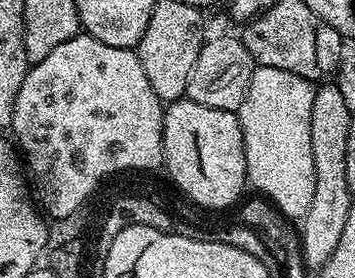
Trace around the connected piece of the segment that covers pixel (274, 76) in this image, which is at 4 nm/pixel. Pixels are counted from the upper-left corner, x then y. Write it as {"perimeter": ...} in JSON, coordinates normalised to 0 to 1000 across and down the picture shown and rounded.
{"perimeter":[[[718,234],[699,331],[665,399],[693,522],[693,633],[707,673],[718,669],[730,701],[746,705],[783,745],[792,770],[820,791],[848,791],[879,734],[885,673],[885,594],[879,590],[879,374],[887,313],[862,281],[789,245]]]}

